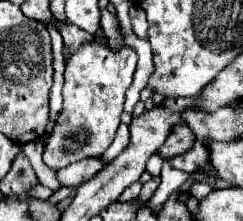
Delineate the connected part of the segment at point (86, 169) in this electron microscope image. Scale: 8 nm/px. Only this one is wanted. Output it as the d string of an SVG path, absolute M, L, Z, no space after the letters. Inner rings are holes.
M87 158L87 160L79 160L71 166L65 166L63 170L57 170L57 180L61 182L61 186L81 186L83 182L91 180L99 170L103 168L103 164L99 162L99 158Z

